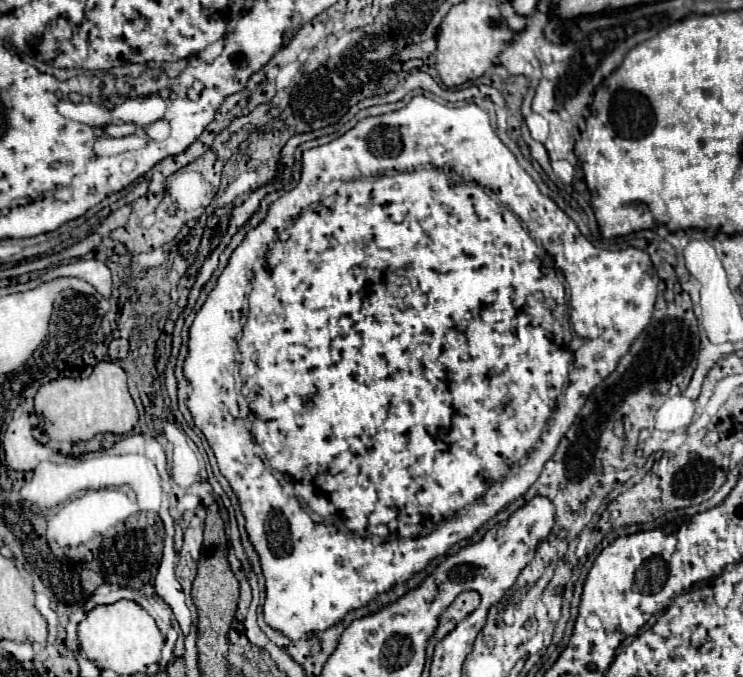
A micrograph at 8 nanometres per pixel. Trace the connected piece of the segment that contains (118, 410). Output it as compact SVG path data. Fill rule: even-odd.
M98 362L88 378L56 378L40 386L34 398L36 414L44 422L46 434L56 440L90 440L100 432L128 434L138 424L138 410L128 392L126 372L118 362Z

